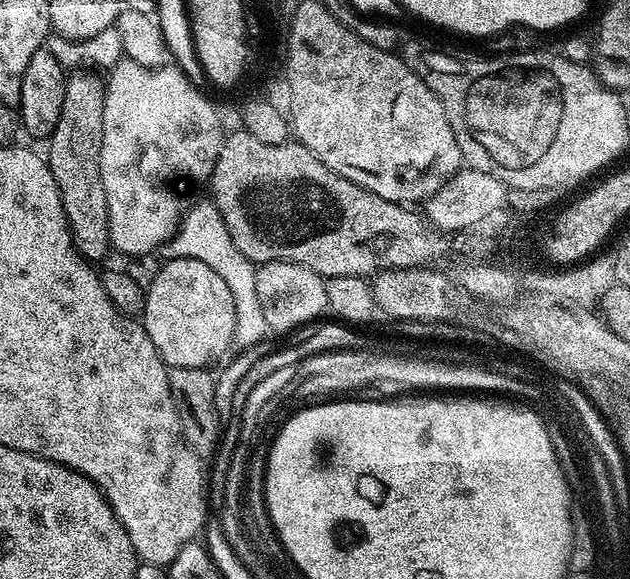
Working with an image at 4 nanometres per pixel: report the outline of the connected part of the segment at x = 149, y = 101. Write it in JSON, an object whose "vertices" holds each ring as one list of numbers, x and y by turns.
{"vertices":[[122,57,112,64,106,75,106,109,102,109,102,135,99,156,100,184,105,190,105,201,108,203,108,242,120,250,124,257,150,255,159,252,174,235,179,232,182,220,192,207,200,186,207,184,220,156,220,148,226,138,226,131,220,128,220,115,216,107,179,71,171,65,147,67,134,60]]}

